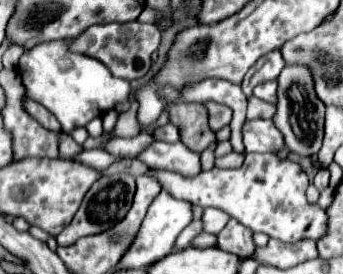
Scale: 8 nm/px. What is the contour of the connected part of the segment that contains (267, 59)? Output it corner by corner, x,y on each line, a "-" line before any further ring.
272,50
270,54
264,54
248,72
246,72
246,78
242,82
242,90
246,96
252,94
252,88
260,82
266,82
266,80
276,80
278,74
282,72
284,68
284,58
280,54
280,50

